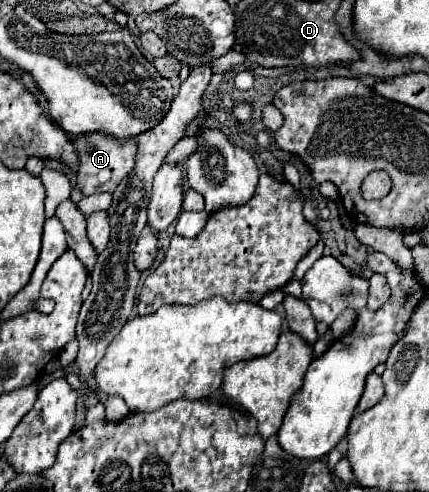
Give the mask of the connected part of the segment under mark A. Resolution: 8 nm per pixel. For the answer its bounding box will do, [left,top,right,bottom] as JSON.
[71,133,137,195]

